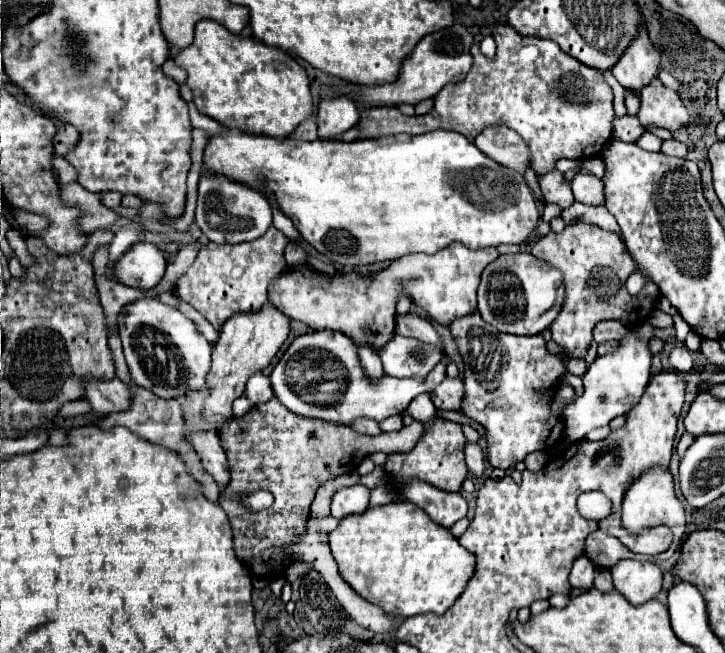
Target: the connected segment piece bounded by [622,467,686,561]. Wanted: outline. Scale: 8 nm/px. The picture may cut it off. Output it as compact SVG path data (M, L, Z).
M652 467L650 471L646 471L644 475L640 475L632 483L632 487L626 491L626 497L624 497L624 503L622 503L622 523L632 533L638 533L638 531L644 531L644 529L656 527L656 525L670 527L672 533L674 533L672 547L668 551L656 555L656 557L650 557L650 559L652 561L656 561L656 559L670 559L674 555L674 551L682 543L682 535L684 535L684 527L686 527L686 517L684 517L680 501L676 499L672 475L670 475L668 469L664 469L664 467Z

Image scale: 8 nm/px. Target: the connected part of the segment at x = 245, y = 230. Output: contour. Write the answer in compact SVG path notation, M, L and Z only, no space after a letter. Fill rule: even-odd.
M202 173L198 187L196 223L200 231L214 243L244 243L262 237L272 225L272 207L268 199L246 185L228 181L226 177Z

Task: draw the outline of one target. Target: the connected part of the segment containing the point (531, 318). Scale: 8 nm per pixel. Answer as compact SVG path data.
M508 253L492 261L478 287L478 311L486 323L502 333L538 335L560 313L564 303L564 275L530 253Z

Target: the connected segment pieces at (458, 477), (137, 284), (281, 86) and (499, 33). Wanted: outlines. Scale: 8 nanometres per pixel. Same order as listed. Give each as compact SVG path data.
M432 419L424 423L424 435L416 443L416 447L408 453L390 453L386 459L386 473L390 479L408 479L418 477L422 481L432 483L444 491L458 491L468 475L468 467L464 463L464 443L466 437L458 423L446 419Z
M134 243L134 247L114 263L110 277L120 285L148 291L160 283L164 269L166 261L156 245Z
M200 21L194 43L182 49L174 61L188 73L186 83L194 91L198 111L224 127L268 137L288 137L312 115L306 71L288 53L252 37L234 35L216 21Z
M498 25L492 33L496 41L496 59L490 61L482 53L474 53L474 65L462 83L450 83L434 97L434 109L428 115L402 115L394 105L372 107L360 115L360 137L378 137L388 133L426 133L432 129L458 131L470 141L488 125L506 125L528 143L532 153L532 169L536 175L546 175L558 159L592 159L598 157L612 133L612 87L604 75L588 65L582 65L572 55L560 51L554 41L540 37L524 37L508 25Z

